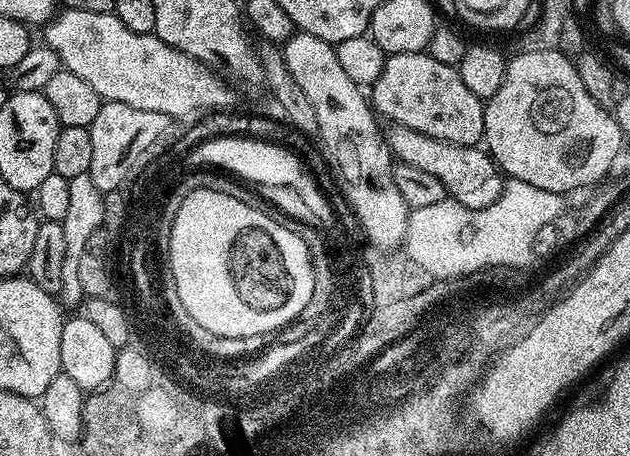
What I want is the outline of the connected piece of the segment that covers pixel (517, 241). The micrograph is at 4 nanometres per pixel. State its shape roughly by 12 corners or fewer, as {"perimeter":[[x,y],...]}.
{"perimeter":[[505,181],[481,210],[411,211],[411,255],[436,274],[528,262],[565,195]]}

